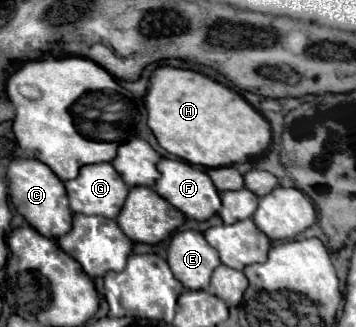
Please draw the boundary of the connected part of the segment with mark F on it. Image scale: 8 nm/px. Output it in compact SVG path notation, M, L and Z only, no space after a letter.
M160 158L158 170L160 170L162 176L156 182L154 190L164 200L168 200L174 208L178 208L180 212L184 212L188 218L204 222L204 220L208 220L210 216L214 216L220 210L220 194L214 188L210 176L204 170L194 168L194 166L190 166L190 164L182 162L182 160L172 160L172 158Z

